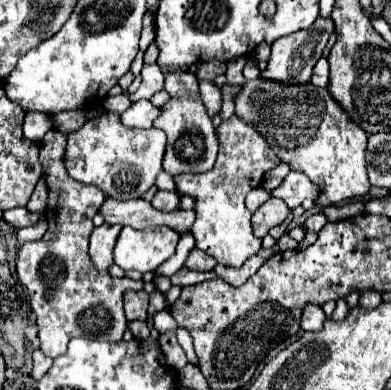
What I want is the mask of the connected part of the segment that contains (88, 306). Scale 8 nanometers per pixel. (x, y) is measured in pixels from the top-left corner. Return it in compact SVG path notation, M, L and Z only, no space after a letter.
M51 129L39 143L39 159L47 171L49 205L47 221L49 229L41 241L31 241L19 247L17 253L17 277L27 287L29 303L37 315L41 351L57 359L67 353L67 343L73 337L121 341L127 319L123 311L123 293L129 289L143 289L143 281L117 279L109 273L99 273L89 259L89 237L95 229L93 217L97 215L105 193L95 185L83 185L69 177L63 165L67 137L61 131Z

